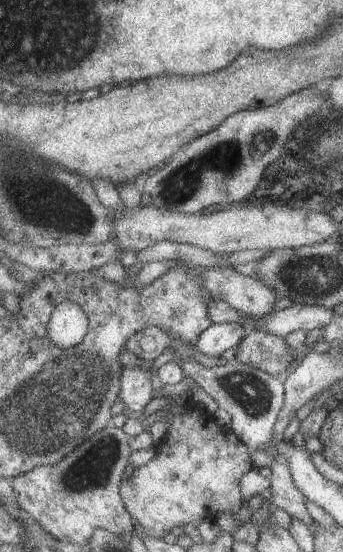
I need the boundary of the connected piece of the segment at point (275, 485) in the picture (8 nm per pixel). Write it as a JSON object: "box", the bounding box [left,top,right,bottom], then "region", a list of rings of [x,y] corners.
{"box":[269,455,317,535],"region":[[[275,455],[270,465],[271,476],[269,489],[269,508],[279,509],[287,513],[291,518],[301,521],[307,530],[313,535],[317,523],[309,517],[305,508],[305,497],[295,488],[283,455]]]}

